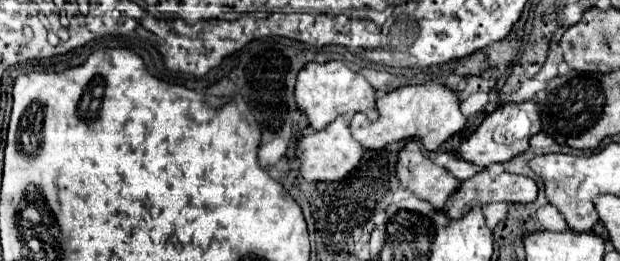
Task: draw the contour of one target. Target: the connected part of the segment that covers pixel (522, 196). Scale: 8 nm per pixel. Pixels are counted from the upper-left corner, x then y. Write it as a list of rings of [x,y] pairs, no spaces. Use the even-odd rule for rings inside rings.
[[[483,169],[475,177],[461,181],[459,189],[447,201],[449,203],[447,215],[459,219],[473,205],[485,205],[493,201],[529,203],[537,199],[537,191],[539,187],[531,177],[503,171],[491,179],[489,173]]]

